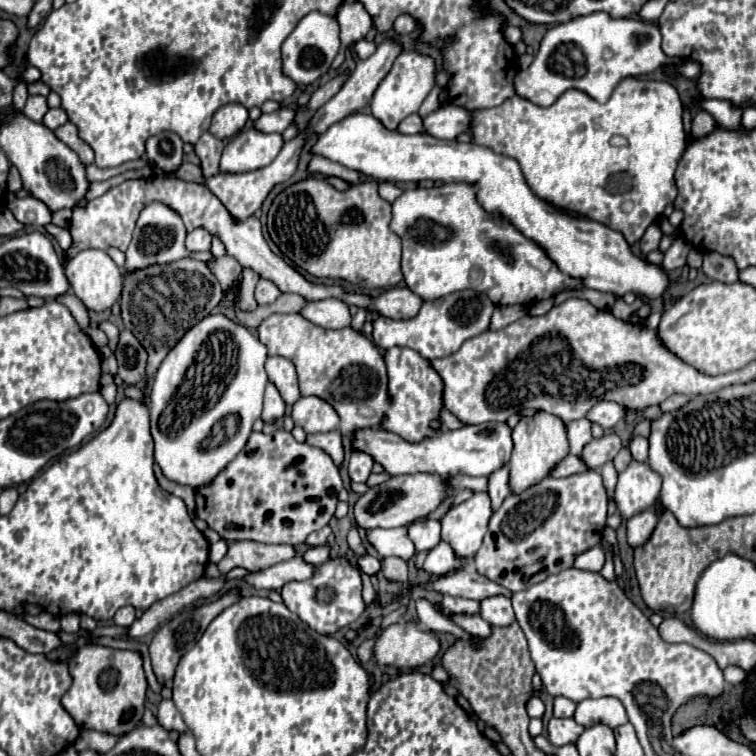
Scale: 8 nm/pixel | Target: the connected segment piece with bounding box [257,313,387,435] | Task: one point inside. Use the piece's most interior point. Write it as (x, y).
(342, 366)

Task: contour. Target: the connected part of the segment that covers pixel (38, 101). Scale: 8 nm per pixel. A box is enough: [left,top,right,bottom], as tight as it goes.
[23,95,49,123]

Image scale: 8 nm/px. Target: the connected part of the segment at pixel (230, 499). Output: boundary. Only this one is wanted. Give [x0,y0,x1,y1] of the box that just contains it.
[195,429,343,545]

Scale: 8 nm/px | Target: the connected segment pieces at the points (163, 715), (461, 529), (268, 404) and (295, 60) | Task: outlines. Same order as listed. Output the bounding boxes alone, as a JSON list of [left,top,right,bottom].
[[157,699,187,733],[441,491,491,555],[261,383,285,421],[281,11,341,85]]

